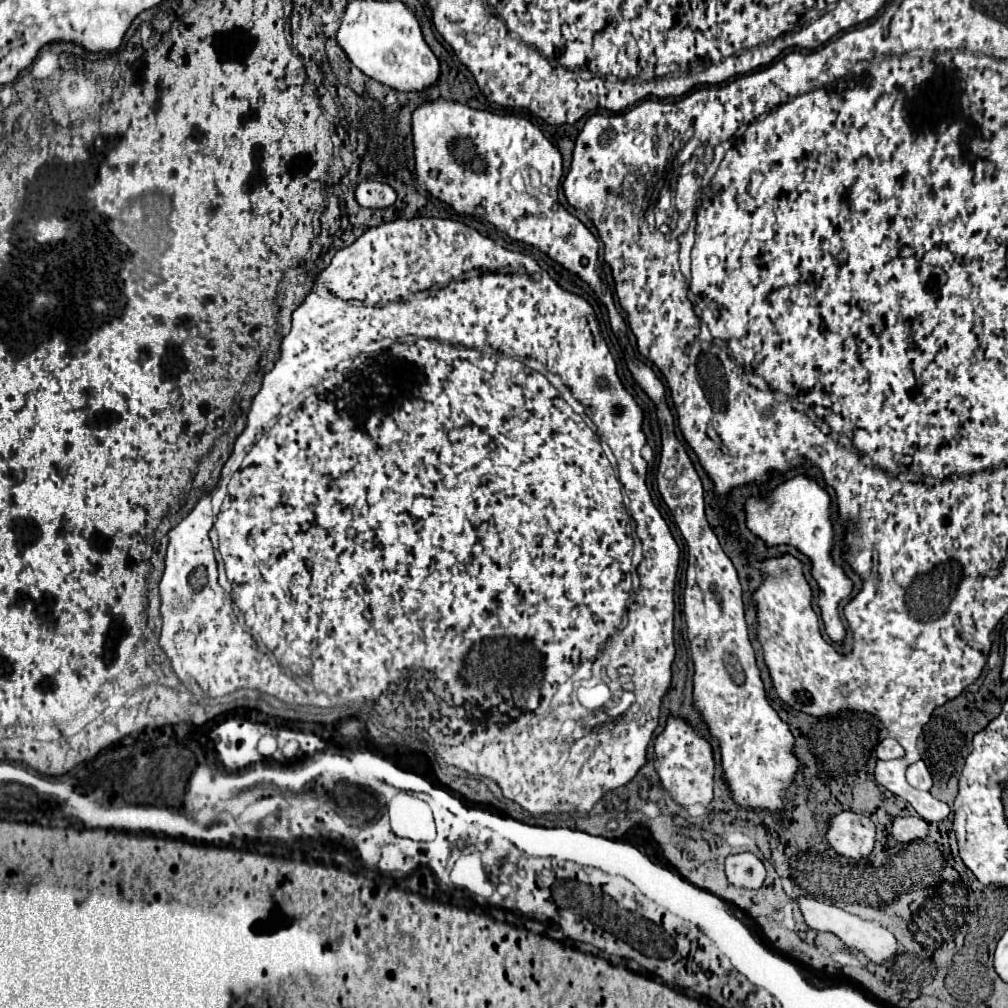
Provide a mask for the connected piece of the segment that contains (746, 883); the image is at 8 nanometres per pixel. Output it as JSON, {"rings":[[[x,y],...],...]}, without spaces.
{"rings":[[[743,852],[743,854],[735,854],[735,856],[727,856],[725,874],[733,886],[757,890],[763,886],[765,866],[755,854]]]}

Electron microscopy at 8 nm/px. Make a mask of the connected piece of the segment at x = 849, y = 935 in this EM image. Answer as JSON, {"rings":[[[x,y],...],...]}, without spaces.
{"rings":[[[799,898],[799,908],[805,916],[805,922],[809,928],[813,930],[823,930],[823,932],[831,932],[835,936],[839,936],[849,948],[855,948],[859,952],[863,952],[869,960],[877,962],[877,964],[885,964],[889,958],[893,958],[897,954],[897,940],[895,936],[883,928],[877,922],[865,922],[853,914],[847,914],[845,910],[831,906],[831,904],[823,904],[815,898]]]}

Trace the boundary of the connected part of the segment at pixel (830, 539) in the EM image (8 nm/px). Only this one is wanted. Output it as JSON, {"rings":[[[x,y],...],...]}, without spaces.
{"rings":[[[797,474],[791,480],[785,480],[779,484],[779,494],[775,498],[775,504],[767,510],[755,512],[751,508],[751,502],[745,504],[745,524],[767,548],[773,546],[793,546],[801,554],[805,554],[811,560],[811,576],[817,582],[817,588],[821,590],[817,598],[817,606],[821,610],[821,620],[825,626],[825,634],[831,642],[841,644],[845,640],[845,628],[839,618],[839,602],[845,600],[851,594],[853,582],[847,578],[843,566],[835,564],[831,552],[835,546],[835,530],[831,522],[831,496],[829,492],[815,482],[815,478]]]}

